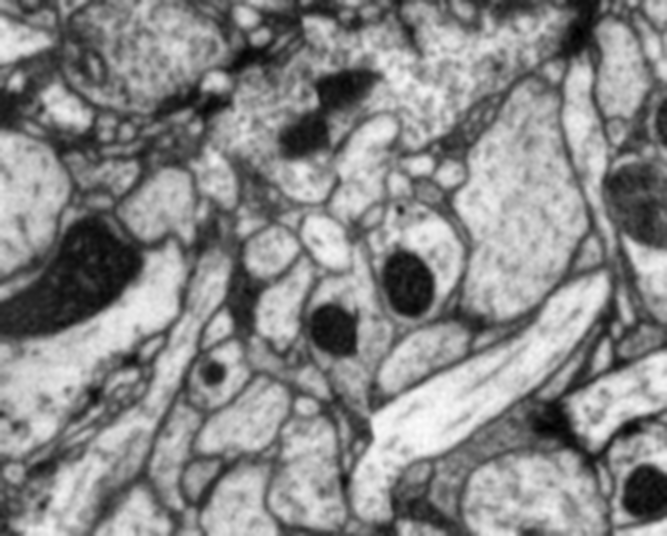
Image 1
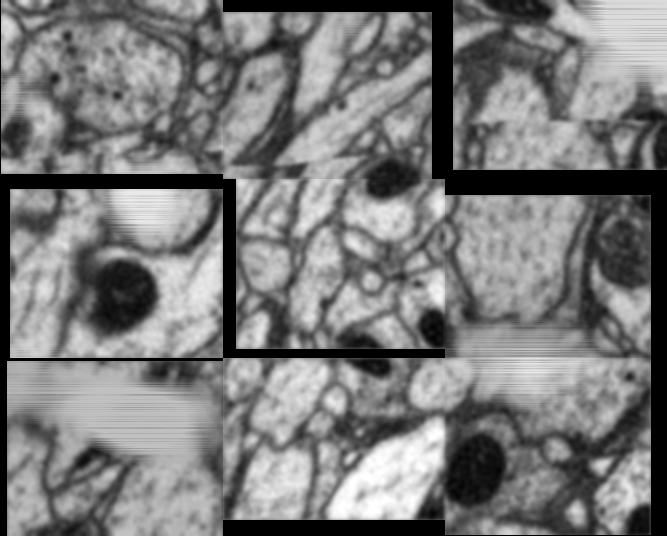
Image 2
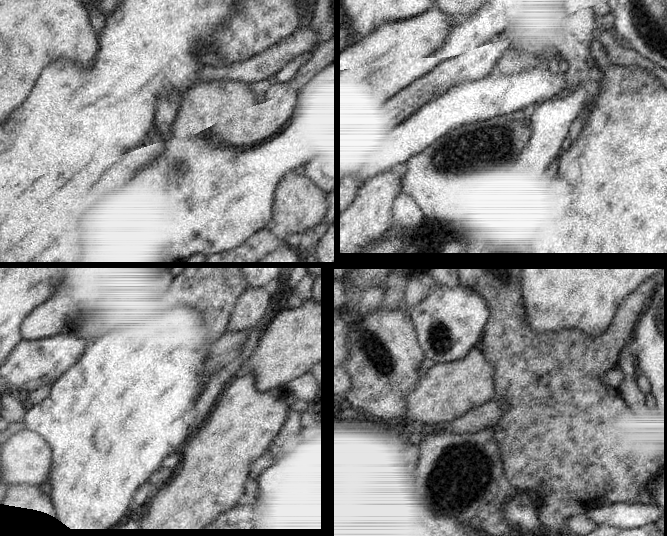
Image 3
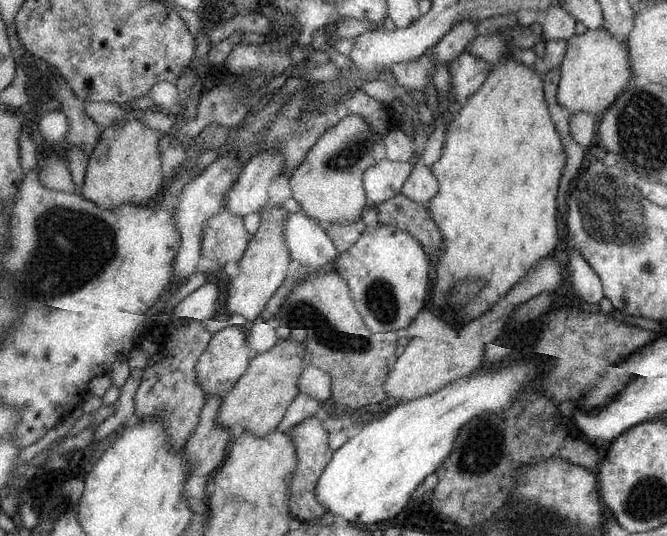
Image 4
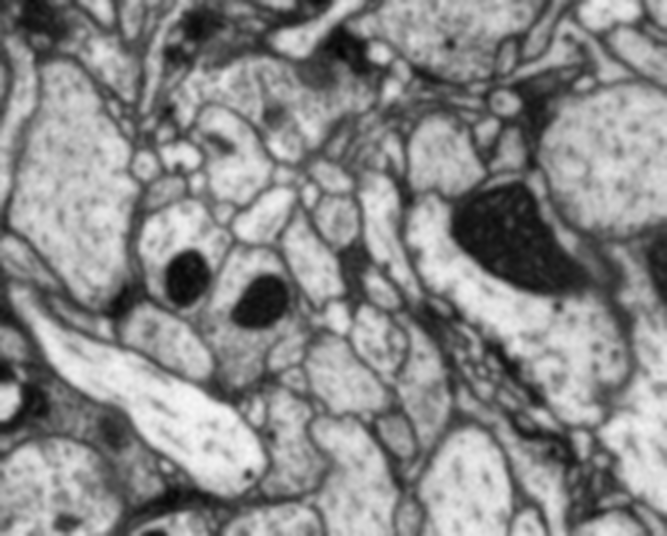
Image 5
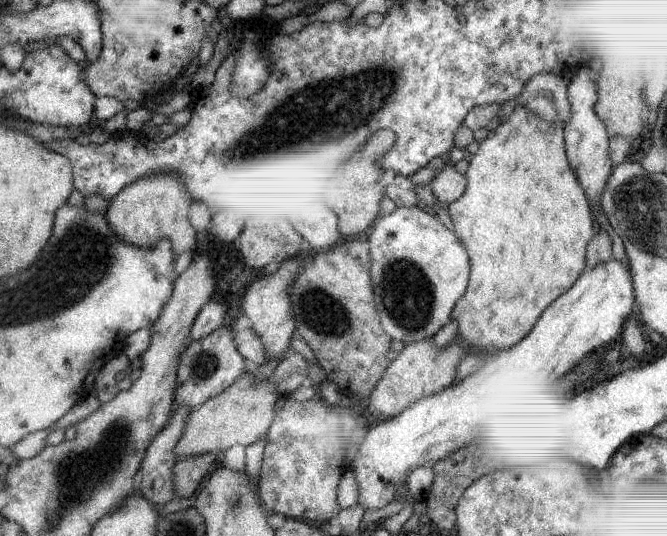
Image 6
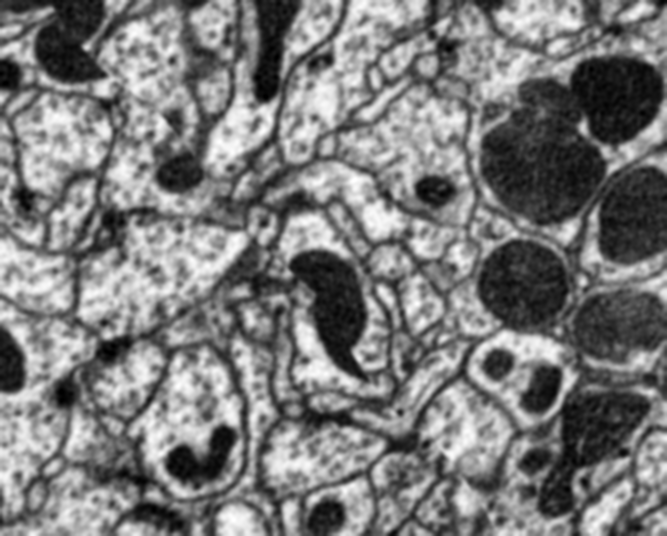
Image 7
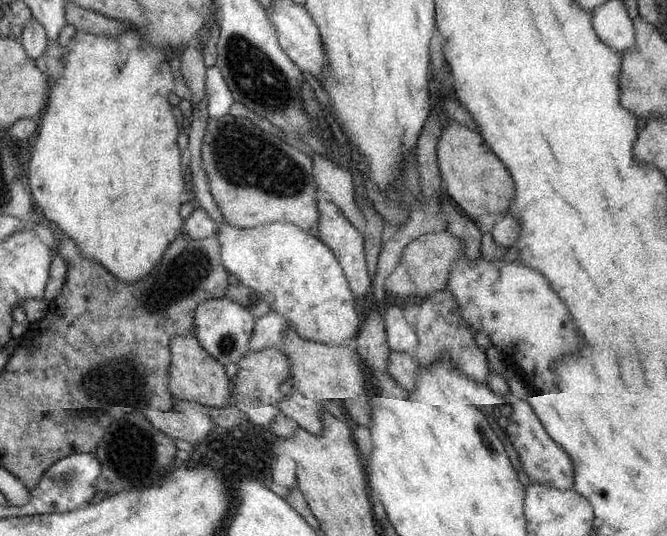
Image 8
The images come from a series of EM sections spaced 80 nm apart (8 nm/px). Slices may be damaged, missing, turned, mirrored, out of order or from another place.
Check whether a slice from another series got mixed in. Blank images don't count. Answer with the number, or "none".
7

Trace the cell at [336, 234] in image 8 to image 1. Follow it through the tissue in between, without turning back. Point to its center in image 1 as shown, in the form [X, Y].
[277, 315]

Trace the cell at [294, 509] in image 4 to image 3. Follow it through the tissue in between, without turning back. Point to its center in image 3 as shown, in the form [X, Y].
[289, 436]

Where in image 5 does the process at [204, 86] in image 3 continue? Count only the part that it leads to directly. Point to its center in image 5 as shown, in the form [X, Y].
[442, 156]

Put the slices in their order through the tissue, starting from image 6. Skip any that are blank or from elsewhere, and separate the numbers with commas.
6, 1, 5, 4, 2, 3, 8

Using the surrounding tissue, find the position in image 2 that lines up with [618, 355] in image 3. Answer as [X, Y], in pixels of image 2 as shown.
[582, 312]

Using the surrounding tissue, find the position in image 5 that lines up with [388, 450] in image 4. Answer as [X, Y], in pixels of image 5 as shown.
[205, 429]

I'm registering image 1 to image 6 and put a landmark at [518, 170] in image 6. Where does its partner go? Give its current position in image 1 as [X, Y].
[515, 157]

